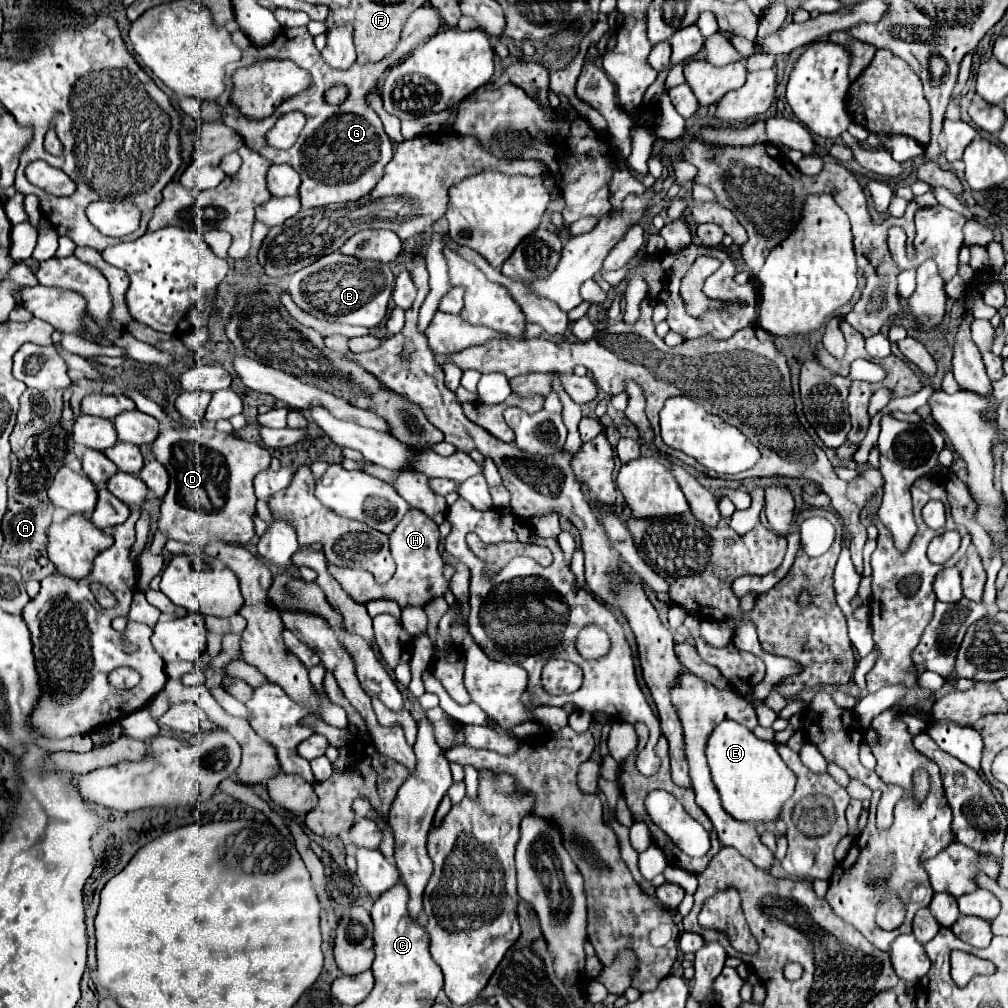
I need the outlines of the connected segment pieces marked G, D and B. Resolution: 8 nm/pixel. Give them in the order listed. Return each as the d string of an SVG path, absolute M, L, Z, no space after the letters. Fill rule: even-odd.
M419 7L405 23L399 47L391 55L387 55L383 61L369 63L369 65L355 63L347 71L333 71L331 67L327 67L323 63L321 53L315 49L313 35L307 31L307 27L295 27L295 29L283 27L281 33L277 35L277 39L273 39L269 45L265 45L265 47L249 45L247 49L243 49L243 57L239 63L251 65L253 61L259 61L259 59L291 59L301 69L311 73L313 87L309 91L285 101L271 117L261 119L261 121L249 121L237 109L233 109L229 105L229 93L233 89L233 83L231 83L231 79L225 77L225 91L215 101L221 107L221 121L227 127L233 127L243 137L247 147L255 149L271 163L275 163L275 165L285 163L285 165L291 165L293 169L297 169L297 173L301 175L301 187L299 187L301 207L307 209L307 207L325 207L331 203L357 201L357 199L365 197L377 185L377 181L383 177L385 165L393 157L391 139L383 131L383 123L381 123L379 115L369 105L369 93L379 89L379 79L383 77L383 73L389 67L397 65L409 51L413 51L417 45L421 45L423 41L433 37L437 31L439 31L437 11L433 7ZM335 85L347 87L347 97L341 105L329 105L325 99L325 93ZM297 109L307 115L307 125L305 125L305 131L301 133L299 141L289 151L267 147L265 133L275 125L275 121L280 116L289 111L297 111Z
M197 425L197 427L163 427L155 443L151 445L153 457L167 469L169 473L169 491L161 501L157 533L163 533L167 539L193 543L199 549L205 549L211 539L225 541L229 545L245 545L255 535L255 493L253 493L253 479L265 467L269 467L271 453L257 445L243 441L239 437L219 433L211 425Z
M333 251L313 265L297 271L289 281L291 299L303 311L311 313L313 317L331 321L331 323L347 323L347 325L361 325L373 329L381 323L387 315L389 297L393 293L395 277L385 263L377 261L361 261L355 257L347 257L339 251Z

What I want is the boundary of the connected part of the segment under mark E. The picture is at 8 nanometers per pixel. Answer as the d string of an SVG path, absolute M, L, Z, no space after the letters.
M723 721L711 731L705 755L711 767L711 777L729 815L755 825L779 819L783 801L793 795L795 773L779 757L775 743L757 739L747 727L741 727L739 723Z

